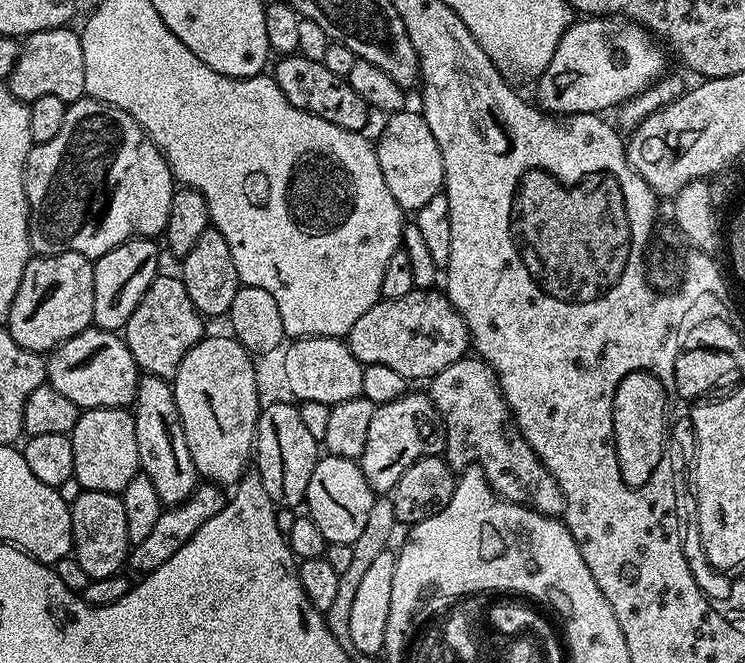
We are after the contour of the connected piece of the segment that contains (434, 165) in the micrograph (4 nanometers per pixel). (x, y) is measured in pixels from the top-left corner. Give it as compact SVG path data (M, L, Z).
M419 111L393 112L385 120L388 121L380 132L380 141L377 139L374 144L378 166L382 166L382 178L386 178L390 194L394 194L394 202L398 202L405 213L415 214L430 198L441 195L444 186L442 150L438 150L438 142L434 142L434 134L430 134L430 126L426 126Z

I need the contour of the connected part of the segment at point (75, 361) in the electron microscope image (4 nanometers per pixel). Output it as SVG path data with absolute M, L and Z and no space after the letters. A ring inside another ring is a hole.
M95 326L74 334L66 342L53 348L46 360L48 366L47 383L54 386L61 394L66 394L70 402L77 404L81 410L90 408L128 408L136 399L136 384L141 373L136 367L136 359L130 354L128 345L116 332L108 332Z

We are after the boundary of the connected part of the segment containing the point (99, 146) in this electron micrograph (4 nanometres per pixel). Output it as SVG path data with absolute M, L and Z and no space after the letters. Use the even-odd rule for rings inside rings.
M81 98L75 100L73 104L69 104L66 110L66 119L62 122L62 130L58 130L58 135L55 138L50 138L50 142L32 145L25 162L24 182L26 198L28 199L28 234L31 251L37 256L57 256L70 251L89 258L106 254L110 250L114 250L114 246L122 246L122 242L127 240L159 237L168 224L170 202L178 187L166 158L160 153L157 144L144 133L140 123L128 112L123 112L114 106L103 104L100 100L91 98Z

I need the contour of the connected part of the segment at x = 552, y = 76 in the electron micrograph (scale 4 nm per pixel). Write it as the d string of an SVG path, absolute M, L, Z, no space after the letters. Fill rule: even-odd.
M615 16L577 19L558 42L554 58L550 58L548 63L548 69L541 72L535 81L535 103L549 114L563 114L565 117L575 116L578 112L604 114L607 113L607 108L619 109L621 104L632 100L639 92L646 91L665 75L664 56L666 57L665 49L657 43L652 33L631 20Z

